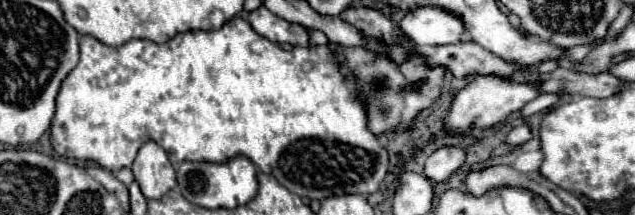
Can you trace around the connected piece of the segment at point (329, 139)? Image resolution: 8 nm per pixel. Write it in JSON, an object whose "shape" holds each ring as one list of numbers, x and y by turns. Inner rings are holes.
{"shape":[[233,17,229,19,221,29,217,31,189,31,189,33,179,33,167,43,153,43,145,39,133,39,127,41,121,47,109,47,97,41,91,35,83,35,79,39,81,45,81,59,77,67,67,75,67,79,61,85,61,91,57,95,57,111,51,121,51,145,53,149,69,159,89,159,97,161,103,169,109,171,119,171,123,167,131,167,139,147,145,141,155,141,159,143,171,163,181,163,181,161,211,161,211,163,225,163,237,155,243,155,251,159,263,173,273,175,281,185,285,185,291,193,297,193,299,197,307,199,325,199,331,195,371,195,379,189,383,183,387,169,389,169,389,153,385,147,381,147,381,137,375,135,367,123,367,109,365,101,359,99,359,87,357,87,357,77,347,75,343,77,341,67,339,67,339,57,337,51,331,51,329,45,313,45,313,47,293,47,289,51,281,49,279,45,271,43,269,39,257,35,251,25,241,19]]}

